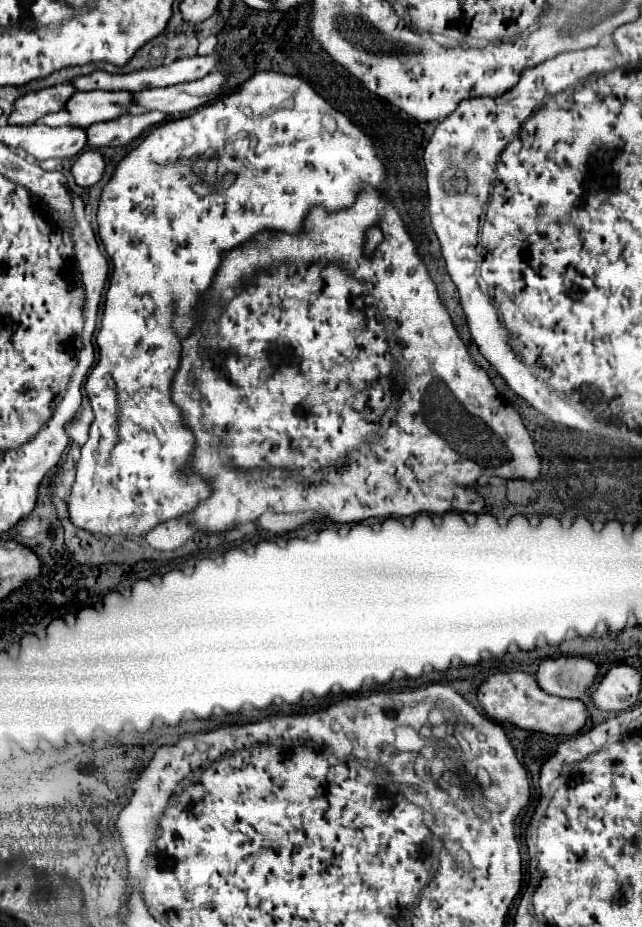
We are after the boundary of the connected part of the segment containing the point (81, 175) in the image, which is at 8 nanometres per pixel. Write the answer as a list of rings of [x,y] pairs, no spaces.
[[[95,149],[83,151],[71,165],[71,173],[79,187],[93,187],[103,177],[103,171],[105,171],[105,159]]]

